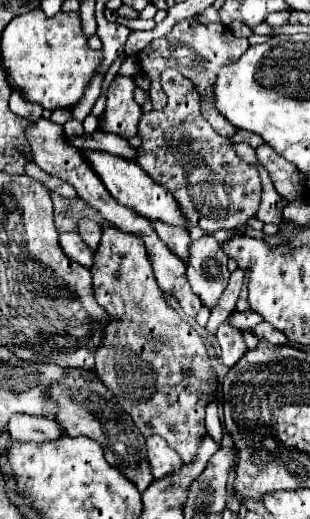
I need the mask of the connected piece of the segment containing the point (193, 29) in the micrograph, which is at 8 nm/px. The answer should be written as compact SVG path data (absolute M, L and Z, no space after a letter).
M193 18L177 22L177 24L173 26L173 30L171 30L165 38L153 40L153 42L139 54L139 60L141 60L141 64L143 64L145 74L151 76L149 96L151 96L153 108L159 110L159 108L163 108L163 106L167 104L165 92L161 90L161 84L159 84L159 76L161 76L161 72L163 72L165 68L175 68L175 70L179 70L183 76L187 76L189 80L193 80L195 86L199 88L201 100L203 100L203 102L201 102L201 112L203 112L205 120L209 120L209 124L211 124L221 136L227 136L227 138L235 136L235 134L239 132L239 128L231 126L231 124L219 114L219 110L215 110L215 100L213 100L213 98L215 98L215 96L213 96L215 92L213 92L213 88L215 88L215 74L217 74L223 66L239 60L241 54L243 54L247 48L249 48L249 42L243 40L243 38L233 36L233 32L231 32L225 24L205 24L205 26L203 26L203 24L197 24Z

